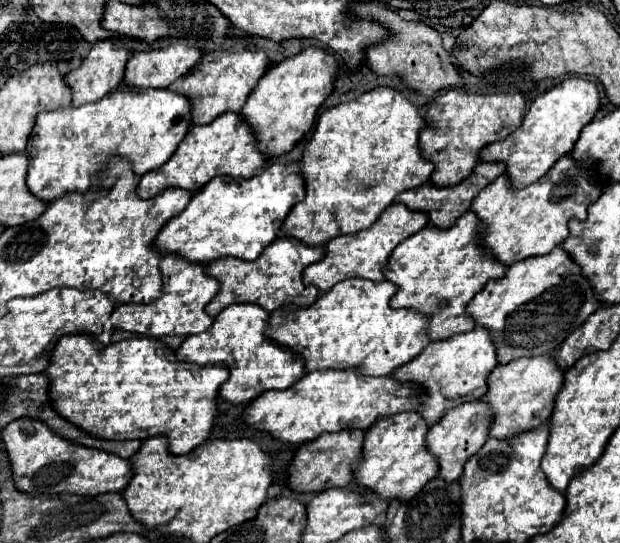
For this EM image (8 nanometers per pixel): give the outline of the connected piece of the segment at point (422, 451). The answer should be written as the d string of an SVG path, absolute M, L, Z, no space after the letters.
M400 412L378 420L366 432L364 456L356 464L356 480L368 484L368 488L376 488L376 492L384 492L388 500L414 498L438 474L438 458L426 448L428 428L428 422L418 412Z

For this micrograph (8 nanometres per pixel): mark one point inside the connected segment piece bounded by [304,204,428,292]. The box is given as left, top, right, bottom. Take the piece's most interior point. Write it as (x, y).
(364, 254)

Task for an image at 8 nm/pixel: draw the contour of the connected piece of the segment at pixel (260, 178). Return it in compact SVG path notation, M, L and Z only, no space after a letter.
M272 164L264 168L260 174L252 178L224 178L216 176L212 182L208 182L202 190L198 190L190 204L174 216L174 220L168 220L168 224L160 230L160 236L156 236L156 246L162 252L174 252L190 262L202 262L208 264L222 256L234 256L242 260L256 260L260 252L272 244L278 238L280 226L284 224L288 212L294 204L304 200L306 196L306 180L300 172L292 172L286 164Z

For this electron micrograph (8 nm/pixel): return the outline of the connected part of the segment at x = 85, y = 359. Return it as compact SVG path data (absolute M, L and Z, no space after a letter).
M90 334L62 336L52 350L52 364L46 374L52 378L50 398L54 400L54 408L72 424L94 436L110 440L146 440L150 436L158 436L160 432L168 432L170 448L176 454L186 454L206 442L218 412L218 388L230 376L224 364L192 368L192 364L176 360L176 354L172 354L172 350L156 338L126 338L112 342L102 350L102 344Z

